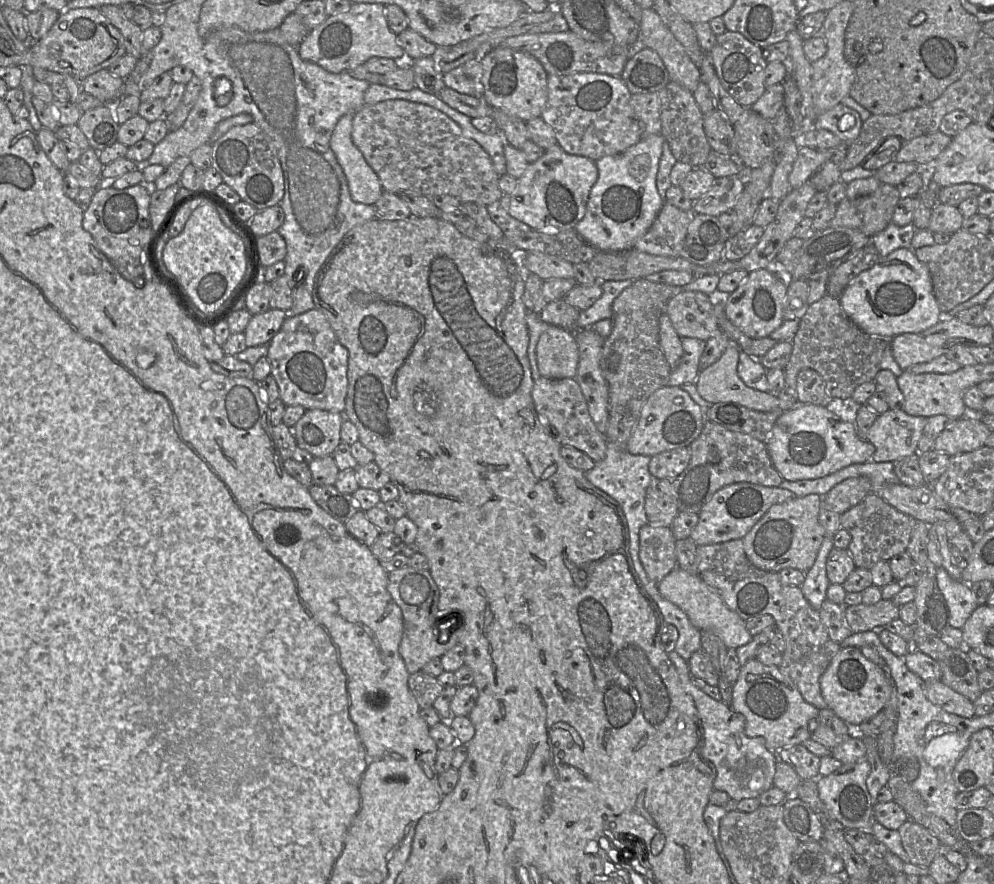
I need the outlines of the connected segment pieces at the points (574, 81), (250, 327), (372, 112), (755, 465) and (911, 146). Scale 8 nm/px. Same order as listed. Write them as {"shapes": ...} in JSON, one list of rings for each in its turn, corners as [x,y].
{"shapes":[[[[589,72],[548,75],[547,87],[548,99],[540,117],[553,129],[558,145],[566,153],[597,161],[605,156],[621,154],[642,139],[644,124],[634,114],[630,106],[632,94],[620,77]]],[[[270,308],[252,315],[244,331],[246,346],[268,345],[280,330],[287,314],[286,311]]],[[[395,99],[364,105],[354,115],[352,141],[375,171],[386,192],[415,193],[427,197],[451,195],[461,203],[471,202],[484,206],[499,201],[504,196],[498,185],[500,176],[488,153],[475,140],[466,137],[451,118],[425,104]]],[[[709,420],[705,421],[699,436],[688,448],[690,461],[685,470],[676,477],[654,482],[674,501],[679,512],[698,514],[716,491],[733,483],[779,487],[784,480],[773,466],[765,442],[748,434],[730,431]]],[[[937,131],[903,142],[894,160],[912,162],[919,167],[930,167],[951,143],[952,137]]]]}

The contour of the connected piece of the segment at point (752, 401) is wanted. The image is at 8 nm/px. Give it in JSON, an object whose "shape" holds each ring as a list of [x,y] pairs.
{"shape":[[[730,344],[711,366],[701,370],[695,381],[698,394],[708,403],[735,402],[755,411],[778,409],[778,394],[761,392],[746,386],[737,372],[740,348]]]}

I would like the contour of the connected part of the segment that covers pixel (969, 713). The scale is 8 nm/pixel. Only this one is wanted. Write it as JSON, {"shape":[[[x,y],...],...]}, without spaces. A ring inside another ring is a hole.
{"shape":[[[940,680],[924,681],[924,692],[930,702],[940,706],[949,713],[964,718],[976,716],[973,702],[954,691]]]}

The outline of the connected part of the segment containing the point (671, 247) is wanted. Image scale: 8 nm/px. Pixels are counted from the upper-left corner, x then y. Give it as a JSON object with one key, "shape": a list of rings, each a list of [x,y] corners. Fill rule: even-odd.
{"shape":[[[665,202],[651,227],[633,248],[656,256],[680,257],[692,214]]]}

